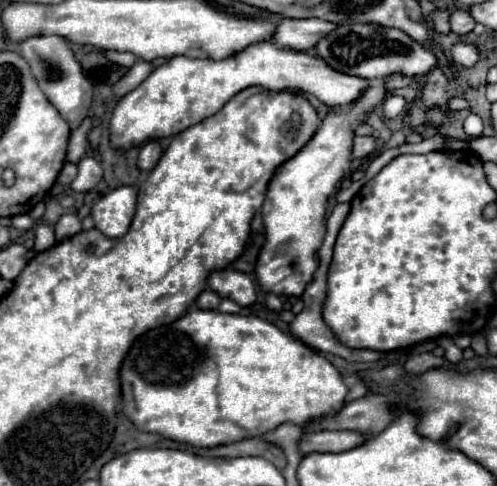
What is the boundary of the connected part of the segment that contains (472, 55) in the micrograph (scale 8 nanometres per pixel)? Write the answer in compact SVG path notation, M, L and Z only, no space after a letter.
M458 41L452 45L450 49L454 65L458 67L474 67L480 61L480 49L474 43L466 43L466 41Z

